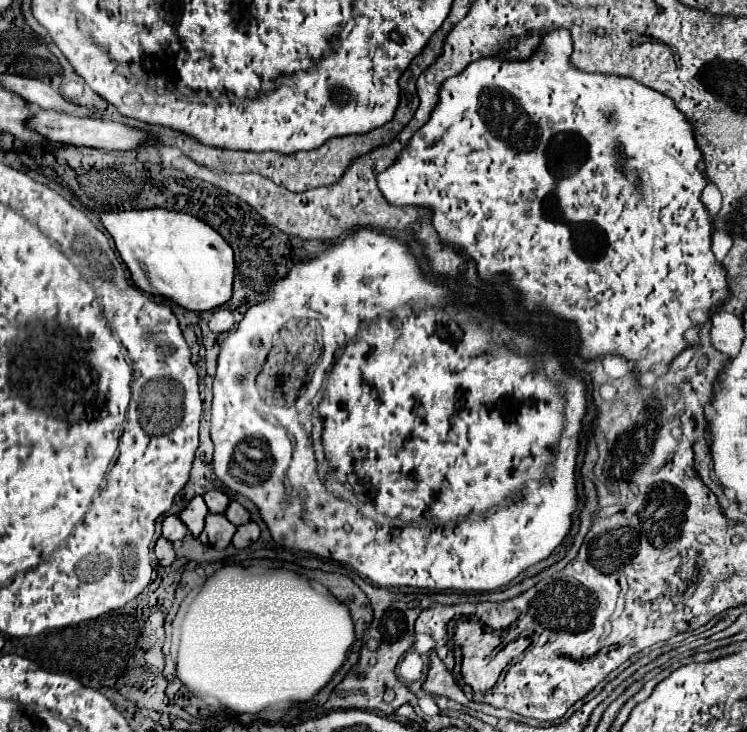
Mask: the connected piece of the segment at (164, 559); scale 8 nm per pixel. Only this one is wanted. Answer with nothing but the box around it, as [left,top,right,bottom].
[154,537,176,565]

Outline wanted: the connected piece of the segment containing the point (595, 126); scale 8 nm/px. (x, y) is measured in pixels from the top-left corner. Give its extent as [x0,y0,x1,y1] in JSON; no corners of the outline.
[378,29,728,375]

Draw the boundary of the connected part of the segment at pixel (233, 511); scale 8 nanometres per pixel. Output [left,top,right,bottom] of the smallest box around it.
[224,501,250,527]

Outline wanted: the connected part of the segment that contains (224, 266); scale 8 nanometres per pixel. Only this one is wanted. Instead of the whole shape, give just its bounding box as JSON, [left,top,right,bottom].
[100,209,234,311]

